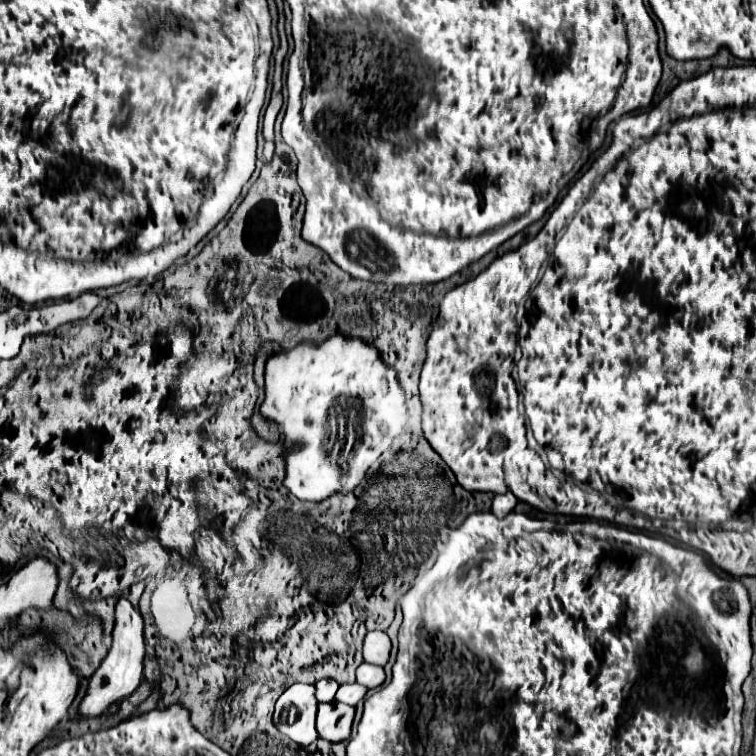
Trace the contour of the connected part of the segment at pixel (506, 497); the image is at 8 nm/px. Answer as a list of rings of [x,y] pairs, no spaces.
[[[503,493],[503,495],[495,495],[491,511],[493,511],[497,517],[505,517],[505,515],[509,515],[509,513],[515,509],[515,505],[517,505],[515,495],[513,495],[513,493]]]

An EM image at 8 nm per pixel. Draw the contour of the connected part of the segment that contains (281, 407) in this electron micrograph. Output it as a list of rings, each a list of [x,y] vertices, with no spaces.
[[[331,335],[323,343],[301,343],[291,351],[271,355],[265,361],[265,401],[261,403],[259,413],[281,431],[285,459],[283,485],[301,501],[325,501],[331,495],[349,495],[381,451],[385,453],[397,433],[403,431],[403,403],[405,393],[399,387],[395,369],[381,361],[377,347],[359,337]]]

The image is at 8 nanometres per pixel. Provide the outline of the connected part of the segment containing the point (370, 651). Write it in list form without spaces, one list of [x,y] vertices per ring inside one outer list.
[[[385,631],[367,633],[363,643],[363,657],[367,663],[383,667],[389,661],[389,653],[391,653],[391,639],[387,637]]]

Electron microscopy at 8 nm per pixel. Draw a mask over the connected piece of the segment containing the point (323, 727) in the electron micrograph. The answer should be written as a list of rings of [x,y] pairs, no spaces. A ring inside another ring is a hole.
[[[333,701],[333,703],[319,703],[317,711],[317,731],[319,737],[339,743],[349,739],[351,725],[355,717],[355,707]]]

